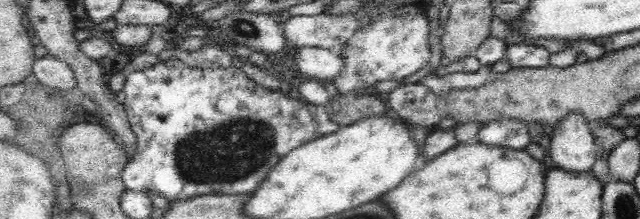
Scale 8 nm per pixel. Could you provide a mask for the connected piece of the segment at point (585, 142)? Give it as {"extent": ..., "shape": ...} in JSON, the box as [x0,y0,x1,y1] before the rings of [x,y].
{"extent":[547,114,597,173],"shape":[[[569,114],[557,124],[547,155],[555,168],[567,173],[591,172],[597,158],[596,147],[587,120],[581,114]]]}

